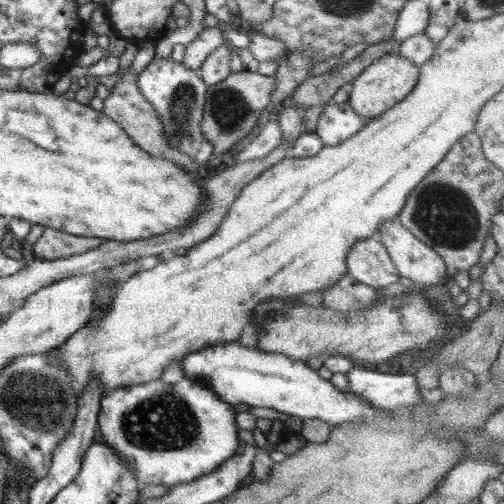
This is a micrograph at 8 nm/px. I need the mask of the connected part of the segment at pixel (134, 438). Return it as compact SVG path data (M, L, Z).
M180 378L175 383L156 379L130 388L107 392L100 401L97 424L104 444L127 460L134 478L143 484L181 485L214 472L225 460L239 453L243 443L238 437L233 405L224 402L203 384L203 380Z

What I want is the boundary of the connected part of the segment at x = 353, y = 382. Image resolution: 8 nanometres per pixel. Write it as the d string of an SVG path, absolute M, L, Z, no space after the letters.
M356 365L347 375L349 390L379 409L401 410L424 400L414 374L378 372Z

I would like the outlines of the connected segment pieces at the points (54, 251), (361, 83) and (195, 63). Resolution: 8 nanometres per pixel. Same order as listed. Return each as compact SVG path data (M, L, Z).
M45 228L40 239L32 245L37 259L57 260L84 254L98 248L105 240L84 236L73 236L66 232Z
M394 50L386 56L375 60L368 68L365 68L352 82L352 91L349 95L349 105L365 119L378 118L397 102L408 96L416 86L419 77L419 65L404 58Z
M218 24L204 29L198 37L185 45L185 55L182 63L186 68L198 71L206 57L224 44L227 44L227 42Z

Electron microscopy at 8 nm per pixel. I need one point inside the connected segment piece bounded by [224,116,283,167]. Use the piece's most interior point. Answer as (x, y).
(270, 137)

